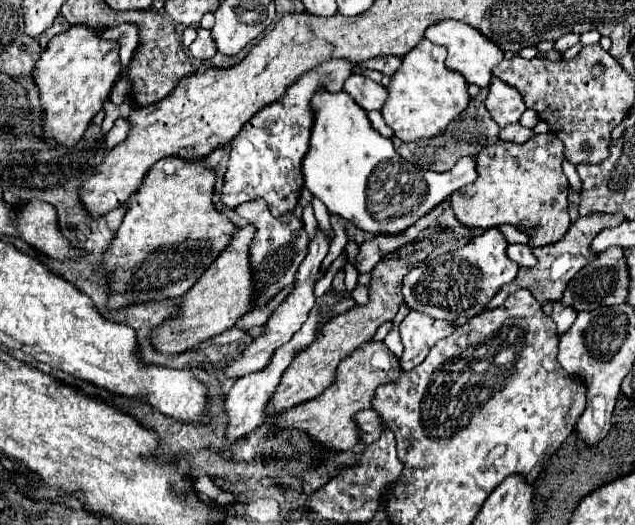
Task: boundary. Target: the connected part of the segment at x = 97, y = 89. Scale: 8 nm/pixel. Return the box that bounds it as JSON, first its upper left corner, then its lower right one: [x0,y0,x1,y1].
[31,25,119,147]

